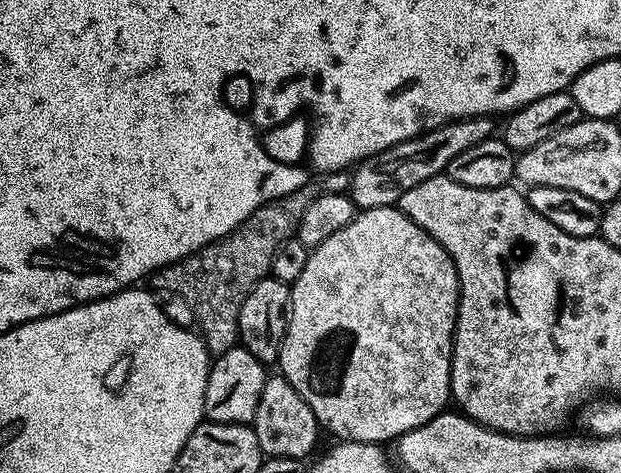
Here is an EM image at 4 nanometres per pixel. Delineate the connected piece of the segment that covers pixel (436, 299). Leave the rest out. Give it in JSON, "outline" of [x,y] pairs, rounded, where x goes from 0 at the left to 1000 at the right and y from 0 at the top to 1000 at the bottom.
{"outline":[[[634,433],[572,448],[560,480],[548,480],[541,497],[528,497],[522,514],[499,526],[496,556],[483,573],[483,590],[467,603],[467,672],[461,685],[461,706],[448,744],[446,778],[452,795],[502,860],[514,901],[539,915],[551,932],[593,932],[597,937],[639,934],[643,924],[713,871],[726,854],[725,755],[731,746],[731,685],[738,679],[738,575],[715,522],[689,488],[683,488],[657,455]]]}

